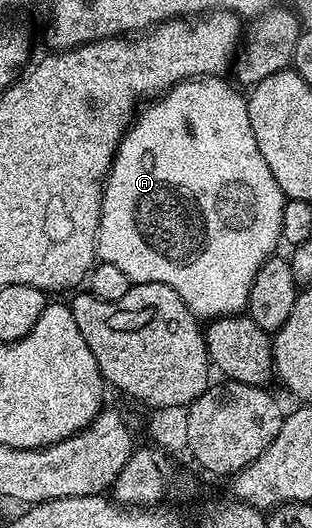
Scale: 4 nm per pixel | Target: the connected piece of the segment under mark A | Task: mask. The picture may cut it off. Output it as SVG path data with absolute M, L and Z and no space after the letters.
M219 76L186 79L138 111L131 127L123 135L115 159L111 161L111 173L105 179L103 215L99 221L99 235L95 241L99 262L108 262L116 268L121 268L121 272L129 276L132 284L152 282L173 288L173 292L181 296L183 303L200 320L226 318L228 314L246 311L249 292L253 288L257 272L267 263L267 259L278 251L275 249L281 246L281 212L285 201L283 193L277 179L273 177L269 164L265 164L265 156L261 156L261 148L257 148L257 136L253 136L253 124L249 124L246 97L242 93L239 95L229 83L223 81L227 80Z

